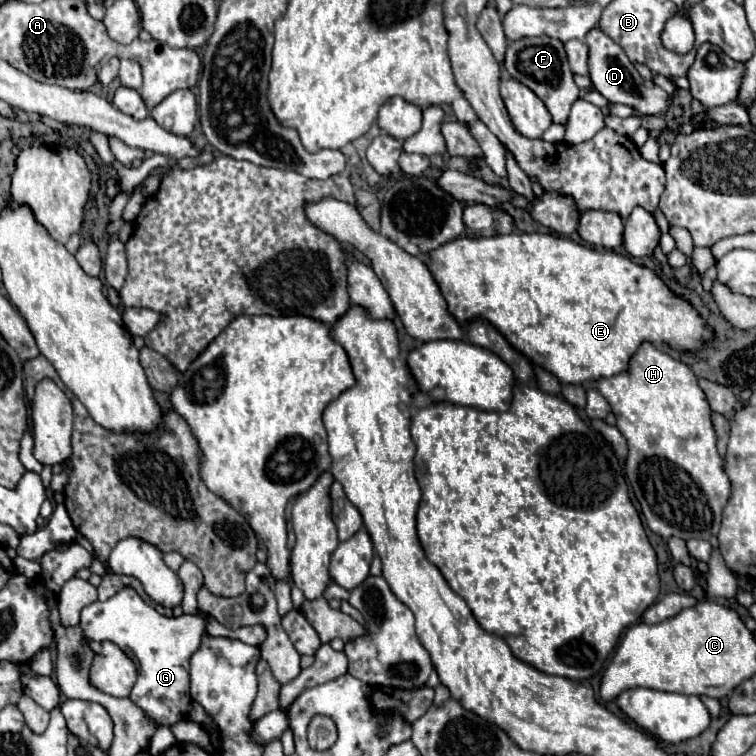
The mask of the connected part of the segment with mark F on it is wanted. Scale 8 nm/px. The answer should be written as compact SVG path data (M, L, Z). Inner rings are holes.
M538 36L538 38L520 38L514 42L508 42L504 68L512 78L526 84L550 110L554 122L566 122L570 114L570 106L578 98L578 86L572 80L572 72L566 62L566 52L562 42L550 36Z

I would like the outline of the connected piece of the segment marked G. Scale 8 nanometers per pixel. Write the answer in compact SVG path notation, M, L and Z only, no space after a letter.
M122 588L106 602L94 602L82 610L80 626L90 640L110 640L138 660L140 678L130 700L146 712L154 724L176 724L188 716L190 704L190 656L206 634L206 614L162 616L144 602L134 588Z

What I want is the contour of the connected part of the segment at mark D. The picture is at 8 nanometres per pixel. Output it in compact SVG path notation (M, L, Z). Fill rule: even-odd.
M594 28L586 34L584 38L586 46L588 46L588 70L590 70L590 78L592 78L592 86L612 104L620 102L626 106L632 106L634 110L638 110L640 114L664 114L668 104L670 104L670 96L658 88L654 82L644 80L636 66L628 60L626 52L610 38L606 36L600 28Z

